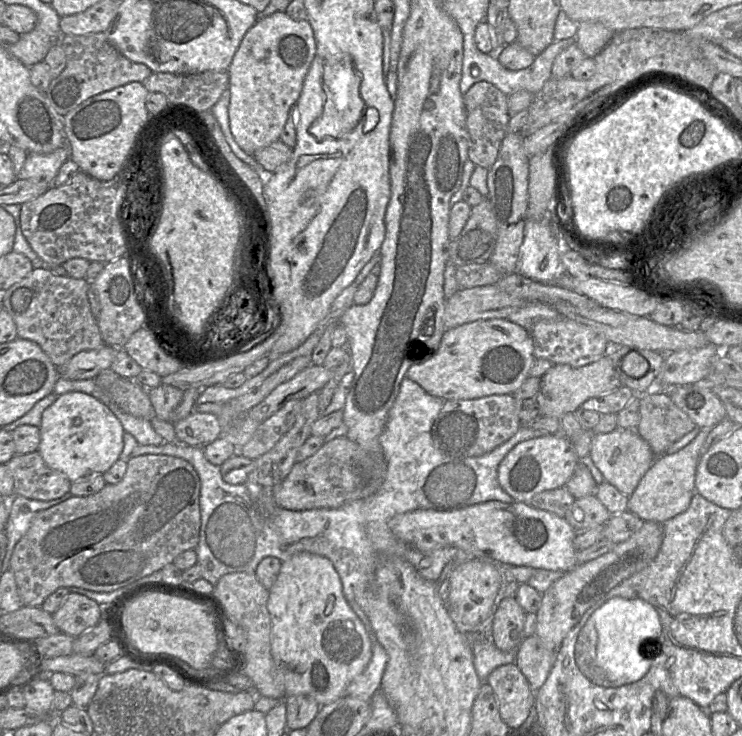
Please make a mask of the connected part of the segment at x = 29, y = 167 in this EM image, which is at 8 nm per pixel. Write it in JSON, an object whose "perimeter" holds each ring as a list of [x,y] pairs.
{"perimeter":[[[67,145],[59,147],[51,153],[30,152],[27,154],[18,179],[45,181],[51,187],[61,165],[69,157]]]}

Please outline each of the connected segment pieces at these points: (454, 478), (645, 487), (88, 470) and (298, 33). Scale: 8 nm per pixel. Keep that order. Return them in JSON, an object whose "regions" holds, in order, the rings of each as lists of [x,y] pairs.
{"regions":[[[[405,377],[400,385],[399,394],[389,411],[386,425],[380,435],[380,444],[386,460],[386,476],[378,491],[367,498],[348,502],[340,508],[318,508],[294,511],[277,506],[269,513],[255,511],[248,488],[245,484],[231,485],[224,481],[220,466],[212,464],[205,456],[203,447],[179,446],[163,442],[161,445],[138,445],[130,457],[145,454],[160,454],[182,458],[192,464],[200,479],[200,539],[195,550],[197,563],[201,566],[201,577],[213,586],[219,579],[229,573],[255,573],[262,559],[273,556],[281,562],[300,552],[309,552],[328,558],[341,579],[343,594],[352,610],[364,624],[372,642],[372,656],[365,670],[356,676],[346,687],[345,696],[357,697],[370,701],[380,690],[381,680],[387,665],[388,655],[383,646],[376,640],[370,621],[357,602],[357,596],[369,591],[373,585],[373,576],[380,556],[401,557],[417,568],[426,580],[436,582],[445,566],[452,561],[459,550],[448,546],[430,553],[422,553],[413,546],[398,540],[389,528],[389,520],[394,516],[414,510],[454,511],[487,501],[513,503],[516,500],[509,495],[498,481],[498,467],[505,456],[520,442],[550,434],[546,430],[535,430],[521,426],[509,440],[492,451],[476,457],[451,458],[444,455],[434,444],[431,435],[432,425],[444,406],[445,401],[426,392],[417,382]]],[[[703,427],[697,437],[680,451],[655,457],[654,463],[629,496],[628,511],[643,521],[654,521],[661,524],[684,512],[695,494],[695,478],[700,461],[700,449],[712,429],[713,427]]],[[[72,391],[59,395],[43,411],[39,429],[41,440],[37,451],[50,468],[62,472],[71,482],[104,474],[120,459],[123,450],[125,431],[119,419],[103,402],[83,392]]],[[[285,12],[259,18],[243,37],[228,68],[230,90],[229,123],[238,145],[249,155],[278,140],[290,109],[302,91],[304,78],[316,54],[316,41],[307,20],[293,20]]]]}

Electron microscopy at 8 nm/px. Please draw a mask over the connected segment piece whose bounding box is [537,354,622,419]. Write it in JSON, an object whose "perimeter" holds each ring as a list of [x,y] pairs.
{"perimeter":[[[607,354],[596,362],[582,367],[575,368],[567,364],[553,365],[541,377],[540,391],[537,396],[540,416],[561,419],[567,413],[576,412],[588,399],[604,395],[621,386],[619,375]]]}

